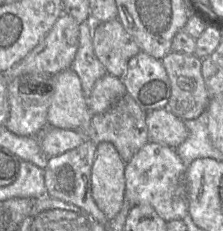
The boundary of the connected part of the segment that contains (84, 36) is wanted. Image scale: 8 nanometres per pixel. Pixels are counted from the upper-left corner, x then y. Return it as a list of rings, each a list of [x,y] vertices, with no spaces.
[[[86,22],[79,25],[79,46],[70,69],[78,75],[88,101],[95,82],[107,71],[94,53],[90,28]]]

